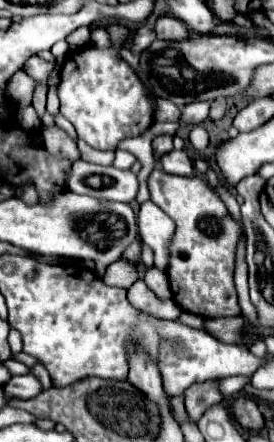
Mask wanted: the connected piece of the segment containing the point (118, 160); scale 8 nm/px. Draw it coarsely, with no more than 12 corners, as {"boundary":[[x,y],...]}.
{"boundary":[[125,150],[115,152],[115,168],[129,170],[137,158]]}

